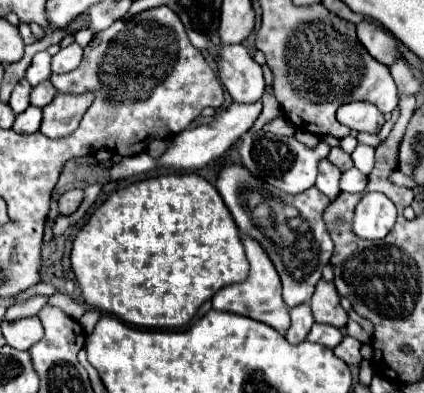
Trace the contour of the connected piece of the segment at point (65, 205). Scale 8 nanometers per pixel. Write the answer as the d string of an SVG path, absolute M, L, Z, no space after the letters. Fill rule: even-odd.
M70 189L64 195L60 195L58 209L62 215L72 215L72 213L76 213L76 209L80 207L82 201L84 201L84 191L82 189Z

